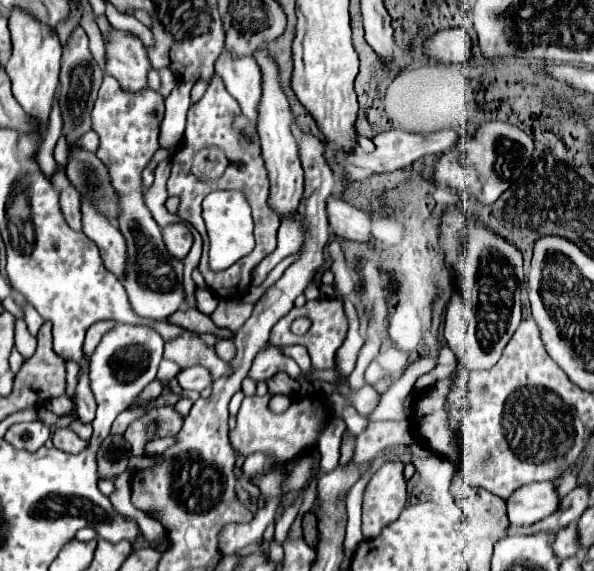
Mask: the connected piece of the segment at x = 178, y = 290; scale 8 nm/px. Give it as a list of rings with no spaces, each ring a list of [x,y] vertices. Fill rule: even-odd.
[[[104,75],[104,83],[98,91],[98,99],[92,111],[92,131],[96,131],[100,145],[96,155],[104,161],[112,187],[118,197],[120,213],[116,217],[118,229],[126,239],[126,273],[122,285],[128,293],[132,311],[144,319],[162,321],[180,309],[184,299],[184,265],[180,259],[172,257],[164,245],[162,229],[154,221],[150,209],[144,201],[142,171],[154,159],[154,153],[160,149],[158,133],[164,117],[164,97],[152,89],[142,93],[122,91],[118,81],[110,75]]]

